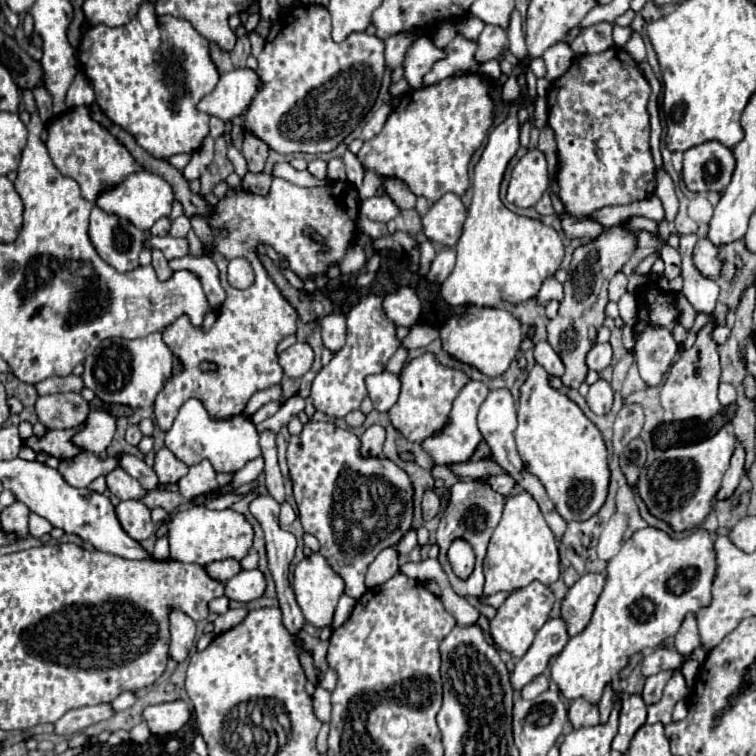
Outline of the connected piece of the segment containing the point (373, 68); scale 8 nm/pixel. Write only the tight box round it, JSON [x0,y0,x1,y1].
[242,4,386,154]

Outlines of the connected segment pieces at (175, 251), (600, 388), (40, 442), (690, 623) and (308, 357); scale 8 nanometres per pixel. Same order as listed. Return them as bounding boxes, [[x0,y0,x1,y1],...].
[[146,236,188,260],[586,380,612,416],[24,424,86,460],[676,614,698,654],[280,342,314,378]]

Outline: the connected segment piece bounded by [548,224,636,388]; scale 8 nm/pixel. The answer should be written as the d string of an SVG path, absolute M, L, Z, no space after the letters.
M620 224L606 228L606 232L596 240L576 248L570 264L568 280L564 282L564 300L560 302L558 316L548 324L548 342L552 344L552 348L558 352L558 356L566 366L566 372L562 376L564 386L578 388L584 382L588 374L586 354L594 346L596 334L606 320L608 282L616 272L622 270L634 248L636 248L636 236L626 232Z

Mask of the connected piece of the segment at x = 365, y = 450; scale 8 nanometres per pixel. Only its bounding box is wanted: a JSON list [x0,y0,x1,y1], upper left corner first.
[360,424,386,456]

